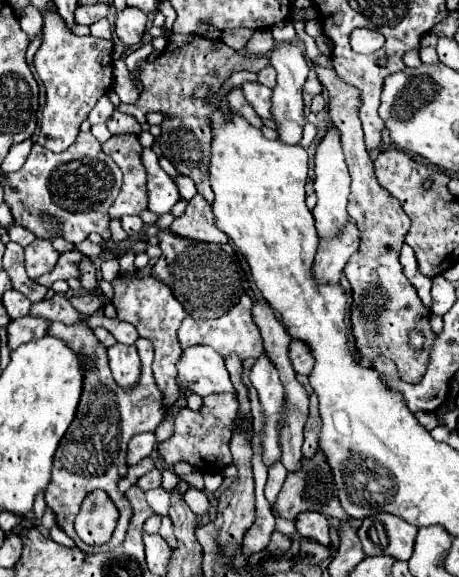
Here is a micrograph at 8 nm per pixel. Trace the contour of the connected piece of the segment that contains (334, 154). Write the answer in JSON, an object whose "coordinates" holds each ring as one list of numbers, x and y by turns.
{"coordinates":[[328,125,326,135,322,137,322,141,316,147,314,163,316,163,316,167,314,167,314,173,316,173,314,191,318,195,318,203,316,203,314,211,312,211,312,215,316,219,318,235,322,239,330,239,336,233,340,233,340,227,344,229,346,221,350,219,348,213,346,213,346,203,348,203,348,193,350,193,350,173,348,173,348,167,346,167,346,161,344,161,344,153,342,153,342,145,340,145,340,135,330,125]]}

